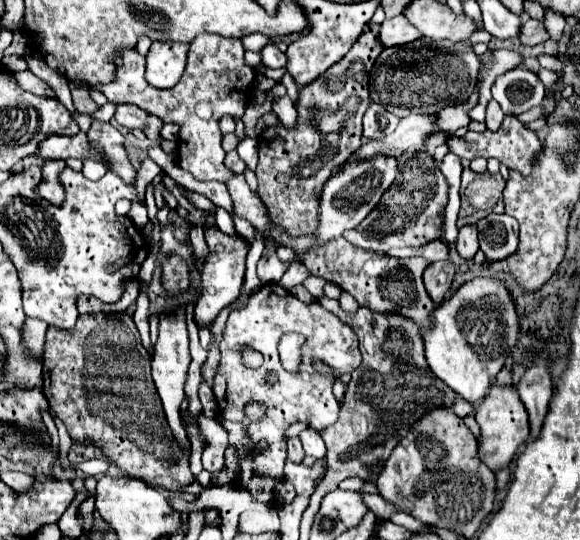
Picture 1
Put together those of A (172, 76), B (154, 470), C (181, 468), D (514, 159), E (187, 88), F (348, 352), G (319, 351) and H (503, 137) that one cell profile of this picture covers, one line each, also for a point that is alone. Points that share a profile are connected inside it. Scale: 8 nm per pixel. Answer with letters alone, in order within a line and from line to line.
A
B C
D H
E
F G

